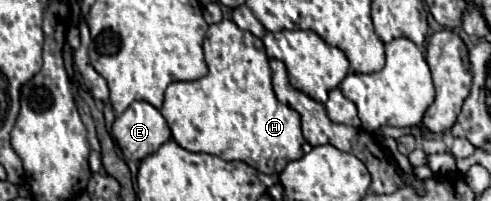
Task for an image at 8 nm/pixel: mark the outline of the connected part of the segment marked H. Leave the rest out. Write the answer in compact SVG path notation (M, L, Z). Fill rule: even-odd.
M221 20L219 24L209 26L203 48L209 72L195 82L173 82L165 92L161 114L167 120L169 128L173 128L173 140L189 152L213 154L227 162L241 160L263 174L283 172L289 162L303 156L305 138L301 134L301 116L293 108L279 104L273 94L269 58L263 52L265 46L261 38L253 36L251 32L239 30L231 20Z

